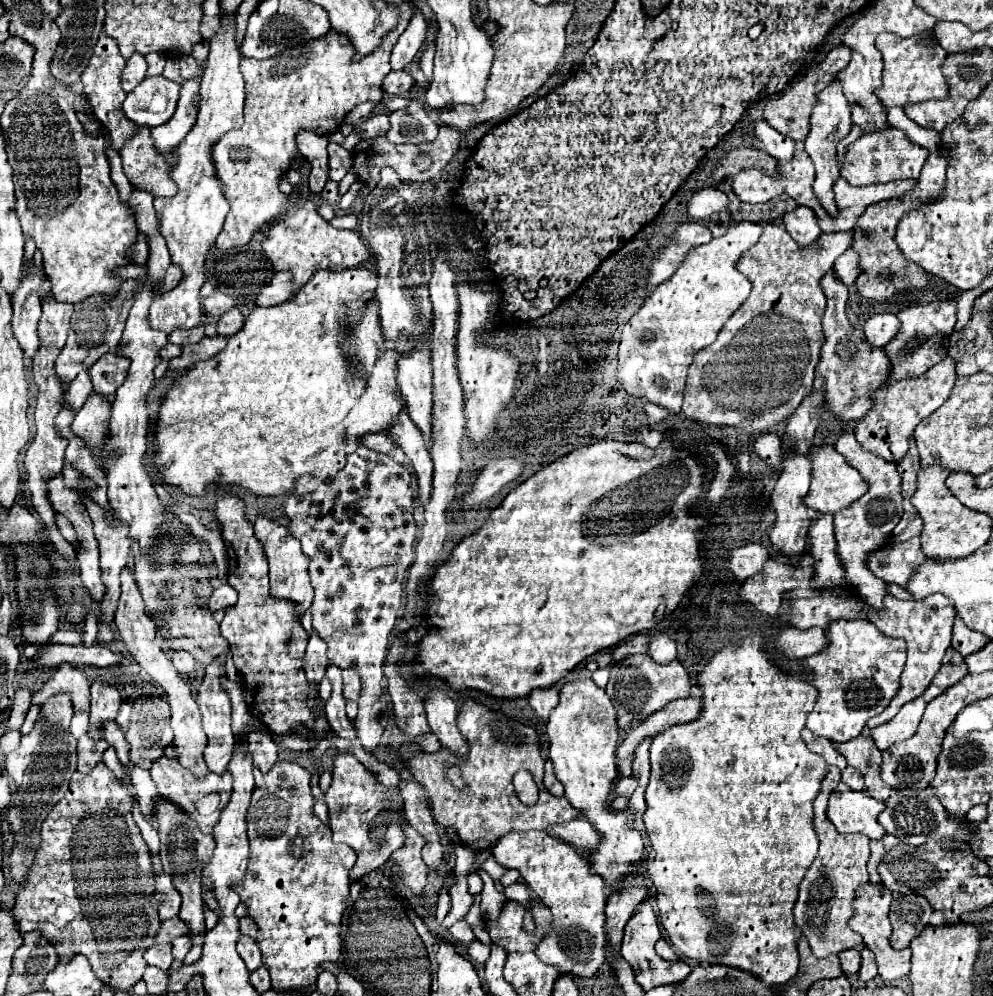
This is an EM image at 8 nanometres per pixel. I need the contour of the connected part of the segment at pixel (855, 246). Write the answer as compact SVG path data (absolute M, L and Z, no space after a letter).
M930 153L924 171L920 173L920 187L912 191L912 195L900 199L900 201L880 201L870 205L856 221L854 225L854 239L850 245L850 251L858 253L858 269L860 275L856 279L858 293L868 299L870 303L888 303L896 305L896 301L902 299L902 293L914 293L914 291L930 291L936 287L936 277L924 271L920 265L912 263L904 257L896 243L896 223L900 217L904 217L908 211L918 209L922 205L928 205L936 201L936 197L942 195L944 183L946 183L946 159L940 153Z

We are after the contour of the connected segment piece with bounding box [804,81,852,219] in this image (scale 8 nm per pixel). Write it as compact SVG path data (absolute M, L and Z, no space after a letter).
M832 83L828 85L824 91L820 91L820 97L818 97L818 105L814 107L812 111L812 117L810 117L810 133L804 141L804 149L806 153L810 155L814 167L816 167L816 181L814 181L814 193L816 193L816 199L820 201L820 205L826 209L828 217L832 219L838 219L838 207L836 207L836 201L834 201L834 183L838 181L838 153L836 153L836 145L850 133L850 127L852 127L852 121L850 121L850 111L848 111L848 101L844 99L842 91L840 91L840 83Z

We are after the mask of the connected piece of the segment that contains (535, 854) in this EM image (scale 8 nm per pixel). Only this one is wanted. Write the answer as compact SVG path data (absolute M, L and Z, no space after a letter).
M546 831L528 833L506 833L492 849L496 861L506 869L518 869L520 877L526 881L528 889L538 895L538 899L552 911L552 931L536 947L536 955L550 965L560 967L562 975L590 977L602 963L604 955L604 905L606 891L604 879L594 875L592 865L584 861L574 845L548 835Z

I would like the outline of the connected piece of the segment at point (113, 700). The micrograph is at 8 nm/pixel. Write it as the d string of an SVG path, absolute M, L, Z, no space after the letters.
M94 681L90 685L90 693L92 693L92 709L90 709L90 737L92 739L102 739L98 729L100 723L114 719L120 707L120 691L114 685L108 685L104 681Z

